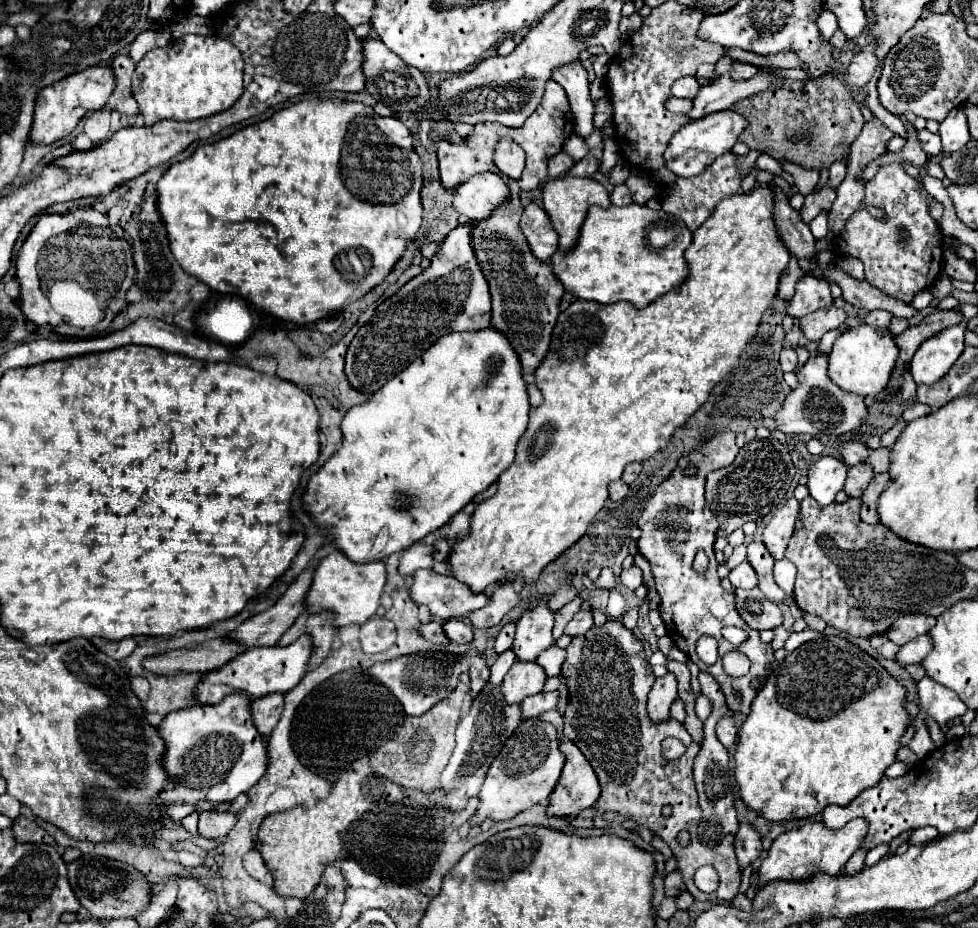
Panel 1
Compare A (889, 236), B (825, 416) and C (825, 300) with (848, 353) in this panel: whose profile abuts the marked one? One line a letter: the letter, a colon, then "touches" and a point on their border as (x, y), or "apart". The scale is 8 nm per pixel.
A: apart
B: touches (836, 384)
C: apart

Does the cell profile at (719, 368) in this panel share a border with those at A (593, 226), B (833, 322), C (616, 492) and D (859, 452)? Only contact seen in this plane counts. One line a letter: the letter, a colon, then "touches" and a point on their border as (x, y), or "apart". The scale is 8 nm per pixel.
A: touches (657, 296)
B: apart
C: touches (607, 487)
D: apart

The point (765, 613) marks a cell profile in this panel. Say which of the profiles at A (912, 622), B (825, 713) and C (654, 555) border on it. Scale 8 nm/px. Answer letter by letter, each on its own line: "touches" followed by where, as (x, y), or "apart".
A: apart
B: apart
C: touches (740, 614)

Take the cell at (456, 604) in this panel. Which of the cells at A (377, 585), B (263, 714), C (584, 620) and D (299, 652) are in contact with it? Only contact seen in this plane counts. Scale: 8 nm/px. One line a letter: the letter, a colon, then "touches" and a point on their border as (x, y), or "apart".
A: apart
B: apart
C: apart
D: apart

